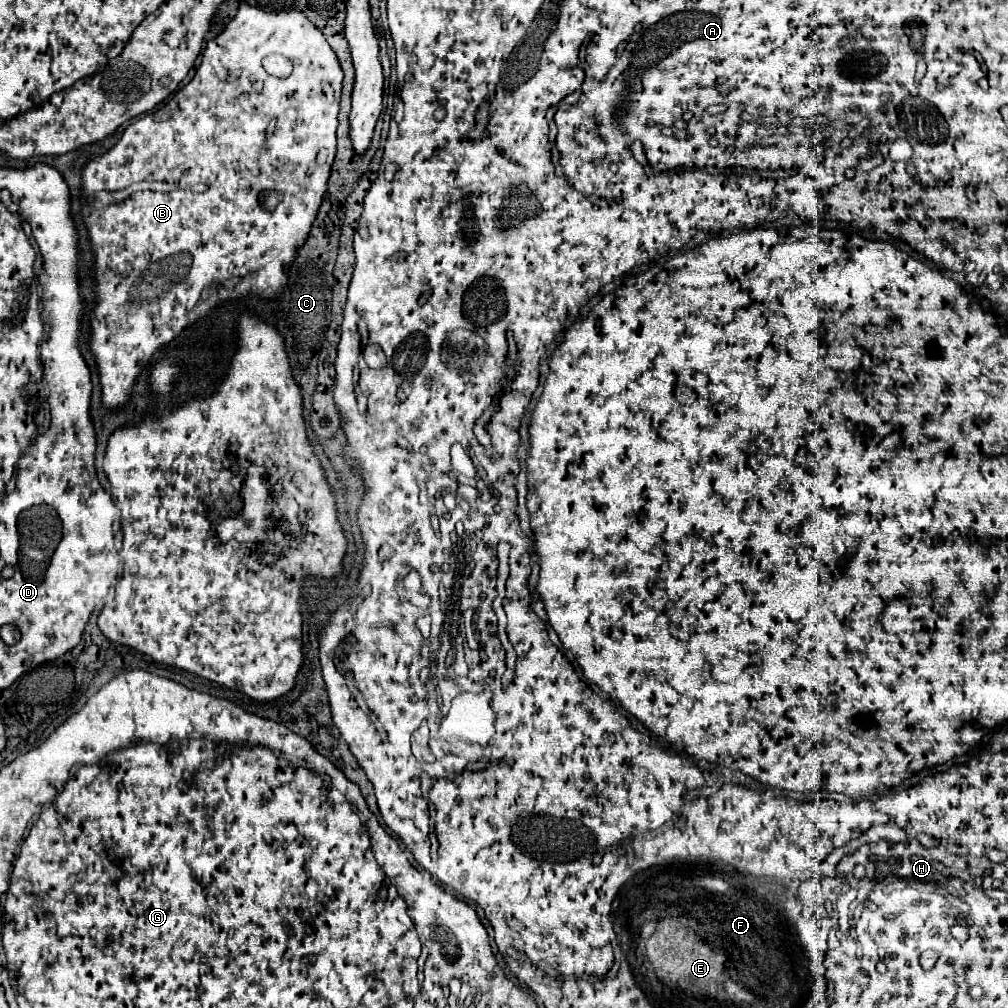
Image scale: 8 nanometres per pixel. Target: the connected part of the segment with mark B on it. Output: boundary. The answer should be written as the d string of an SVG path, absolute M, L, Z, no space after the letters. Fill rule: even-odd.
M241 5L239 7L239 11L237 11L237 15L235 15L235 19L233 21L229 21L229 25L227 25L227 29L219 35L219 37L215 37L213 41L209 41L207 43L207 49L203 51L203 61L201 61L201 65L199 65L199 71L195 73L195 77L183 87L183 89L179 89L175 95L173 95L173 99L169 101L169 103L165 103L163 107L159 107L155 113L147 113L145 117L141 117L139 121L135 121L135 123L131 123L127 129L125 129L125 133L123 133L123 137L117 141L117 145L113 147L113 149L109 149L105 155L101 155L96 159L93 159L87 163L82 171L82 182L83 182L83 189L94 189L94 191L101 191L101 189L106 189L108 191L116 191L123 189L123 187L127 187L127 185L131 185L133 181L171 181L171 183L179 183L177 184L177 191L171 191L171 193L161 193L161 192L153 192L153 191L145 191L145 192L136 192L132 194L130 197L125 199L122 202L112 203L109 206L106 206L100 210L91 210L89 215L83 216L84 225L88 229L91 245L93 245L93 251L95 251L95 257L97 257L97 263L95 263L95 279L97 279L97 305L95 305L95 311L93 311L93 315L91 315L91 323L93 323L93 335L91 335L91 351L93 351L93 357L95 357L95 361L97 361L97 367L99 367L99 379L101 379L101 387L103 387L103 407L107 407L107 409L119 409L119 407L123 407L127 401L129 401L129 395L131 395L131 387L133 387L133 381L137 379L139 375L139 371L141 365L144 364L146 361L145 359L150 357L150 364L152 364L152 357L153 355L163 347L163 345L167 345L167 343L171 343L187 325L191 325L191 323L195 323L195 321L199 321L201 317L205 317L205 313L211 309L211 307L215 307L217 303L223 303L225 299L233 299L233 297L237 297L237 279L241 277L241 279L245 279L245 277L249 277L247 281L253 281L253 289L257 291L257 293L261 293L263 297L273 297L273 295L277 295L279 293L279 289L283 289L283 285L287 283L287 273L285 273L285 265L283 265L283 259L293 259L293 255L295 255L295 251L297 251L297 247L305 241L305 237L309 235L309 229L311 229L311 223L315 221L315 215L317 215L317 209L319 209L319 205L321 205L321 199L323 199L323 193L325 193L325 189L327 189L327 179L329 179L329 171L331 171L331 163L333 163L333 159L335 159L335 147L337 147L337 125L339 125L339 121L337 121L337 113L339 113L339 97L341 97L341 81L343 81L343 71L341 71L341 67L339 67L339 61L337 61L337 57L335 57L335 53L333 53L333 49L329 47L329 43L325 41L325 37L323 37L323 33L301 13L301 11L285 11L285 13L265 13L265 11L261 11L261 9L257 9L257 7L249 7L249 5ZM263 53L281 53L281 55L285 55L285 57L291 57L291 63L293 63L293 73L287 77L287 79L275 79L275 77L269 77L269 73L265 73L265 69L263 69L263 65L261 65L261 61L263 61ZM193 181L197 181L197 184L194 184L194 187L198 189L205 188L201 192L193 192L193 187L189 187L189 189L179 189L179 185L185 185L185 183L193 183ZM205 277L209 277L209 289L213 289L213 285L215 285L215 299L205 299L205 301L201 301L201 297L205 297ZM165 289L165 297L161 297L161 301L145 301L145 305L141 305L141 301L129 301L129 293L131 293L131 299L151 299L151 297L157 297L161 291Z

